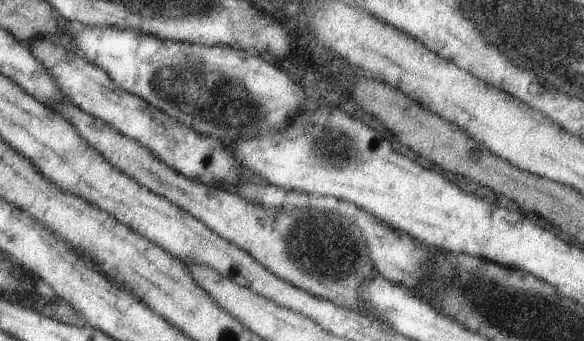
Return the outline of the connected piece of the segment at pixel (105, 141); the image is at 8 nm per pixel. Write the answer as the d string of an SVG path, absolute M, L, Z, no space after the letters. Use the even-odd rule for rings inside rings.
M60 99L58 103L50 103L48 109L52 113L58 113L62 119L66 119L76 129L76 133L92 149L96 149L112 167L120 169L126 177L146 187L148 191L184 209L186 213L202 221L210 231L226 239L228 243L250 253L258 263L262 263L276 277L288 281L290 285L314 297L332 301L346 309L354 309L362 315L366 313L362 309L362 303L358 301L356 291L366 279L374 275L374 267L366 255L366 243L364 239L360 239L362 231L356 225L350 225L352 221L346 221L340 215L330 215L322 211L314 211L314 215L302 213L302 211L292 211L292 213L266 211L260 205L252 205L250 201L244 201L236 193L230 193L218 187L208 187L200 181L182 177L178 171L174 171L172 167L162 163L156 155L152 155L152 151L144 149L138 141L114 131L102 119L88 115L86 111L78 109L66 99Z

